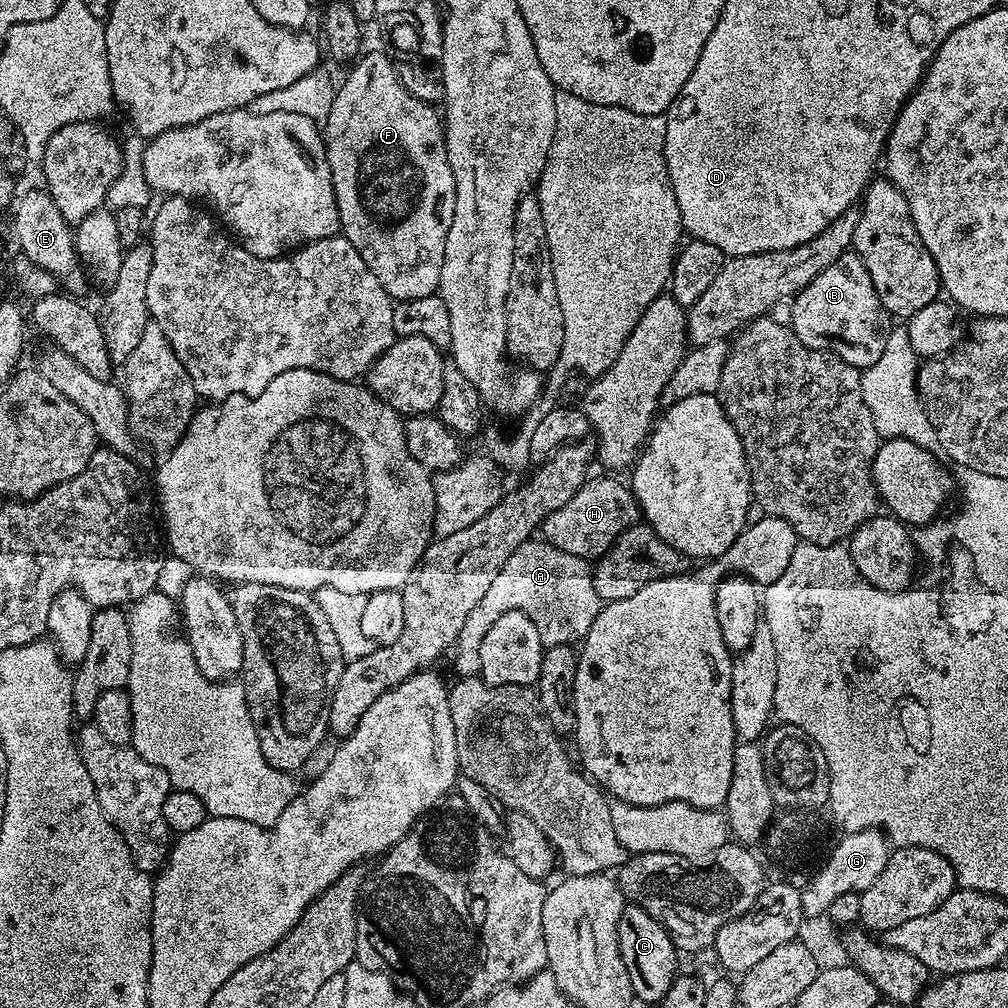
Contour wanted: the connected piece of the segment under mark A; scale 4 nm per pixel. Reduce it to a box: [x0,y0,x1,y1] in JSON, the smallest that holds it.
[454,538,604,678]

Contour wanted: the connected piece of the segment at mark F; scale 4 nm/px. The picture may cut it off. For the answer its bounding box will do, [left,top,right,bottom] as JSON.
[326,51,454,301]

